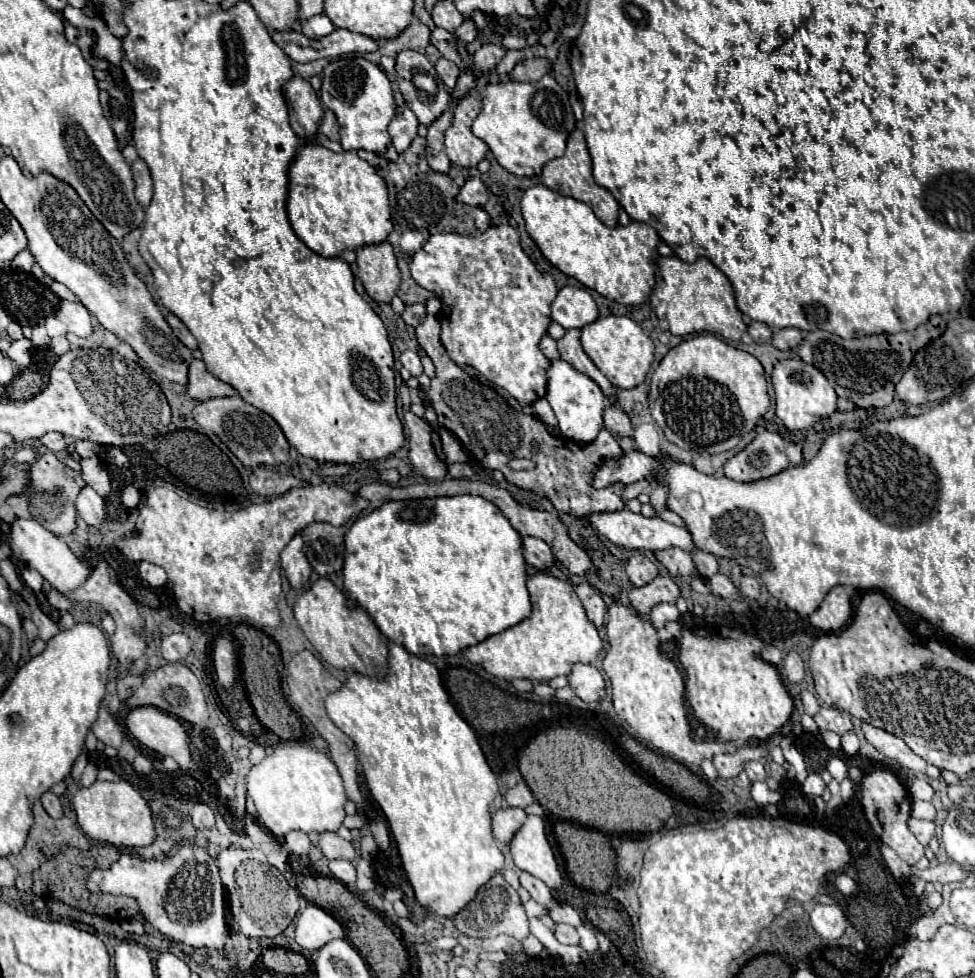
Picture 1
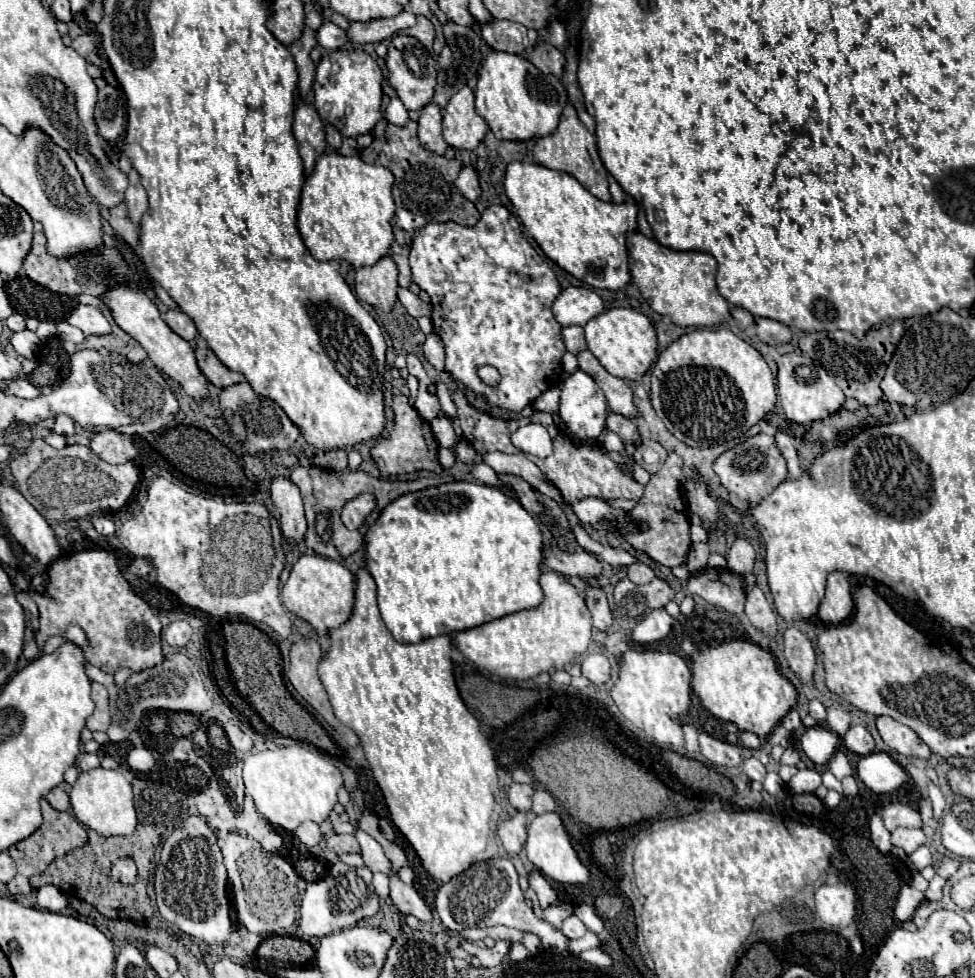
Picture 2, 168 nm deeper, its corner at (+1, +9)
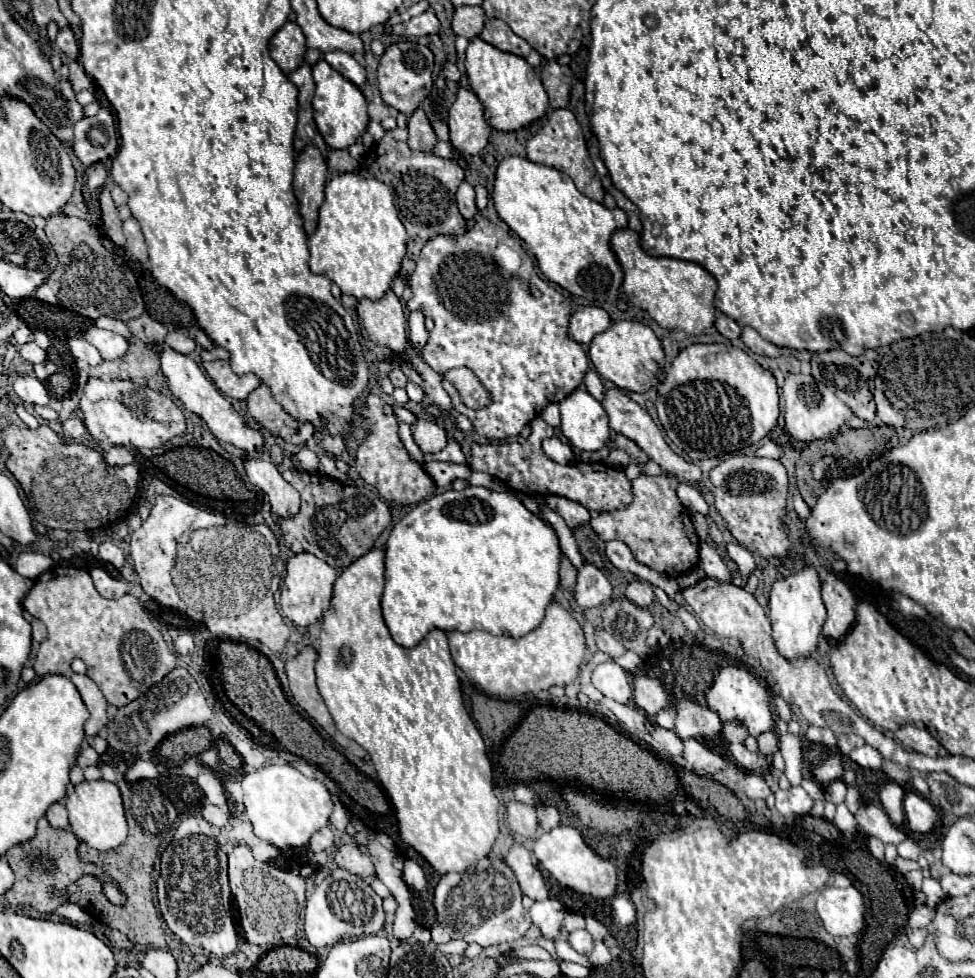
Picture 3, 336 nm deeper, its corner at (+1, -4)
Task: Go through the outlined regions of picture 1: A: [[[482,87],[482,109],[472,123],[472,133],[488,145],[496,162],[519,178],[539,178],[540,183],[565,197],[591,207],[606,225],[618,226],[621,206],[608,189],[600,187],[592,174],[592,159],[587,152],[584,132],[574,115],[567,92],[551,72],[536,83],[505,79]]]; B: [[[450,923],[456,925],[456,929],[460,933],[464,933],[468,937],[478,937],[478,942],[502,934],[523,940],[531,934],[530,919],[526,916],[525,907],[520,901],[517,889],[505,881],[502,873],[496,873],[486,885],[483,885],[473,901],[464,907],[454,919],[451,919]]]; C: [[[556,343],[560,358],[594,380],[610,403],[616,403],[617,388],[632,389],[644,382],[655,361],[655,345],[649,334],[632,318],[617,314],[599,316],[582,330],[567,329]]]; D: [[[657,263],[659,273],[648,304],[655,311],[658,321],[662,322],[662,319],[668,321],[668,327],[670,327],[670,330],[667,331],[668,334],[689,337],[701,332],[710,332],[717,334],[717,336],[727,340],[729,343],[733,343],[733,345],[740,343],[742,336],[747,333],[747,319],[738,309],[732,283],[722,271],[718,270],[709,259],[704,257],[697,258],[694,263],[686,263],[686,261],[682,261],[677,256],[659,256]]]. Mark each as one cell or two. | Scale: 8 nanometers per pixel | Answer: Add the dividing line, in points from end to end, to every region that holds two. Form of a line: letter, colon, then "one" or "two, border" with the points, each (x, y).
A: two, border (578, 125), (567, 137), (563, 153), (550, 160), (542, 168), (538, 177)
B: one
C: two, border (581, 330), (579, 340), (585, 354), (615, 389)
D: one

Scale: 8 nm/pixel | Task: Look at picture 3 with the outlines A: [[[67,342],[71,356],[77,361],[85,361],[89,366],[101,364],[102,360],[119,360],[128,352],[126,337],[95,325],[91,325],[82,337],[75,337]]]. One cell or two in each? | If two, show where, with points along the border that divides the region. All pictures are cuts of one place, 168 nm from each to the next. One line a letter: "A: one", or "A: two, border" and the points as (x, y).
A: two, border (81, 338), (89, 342), (102, 359)

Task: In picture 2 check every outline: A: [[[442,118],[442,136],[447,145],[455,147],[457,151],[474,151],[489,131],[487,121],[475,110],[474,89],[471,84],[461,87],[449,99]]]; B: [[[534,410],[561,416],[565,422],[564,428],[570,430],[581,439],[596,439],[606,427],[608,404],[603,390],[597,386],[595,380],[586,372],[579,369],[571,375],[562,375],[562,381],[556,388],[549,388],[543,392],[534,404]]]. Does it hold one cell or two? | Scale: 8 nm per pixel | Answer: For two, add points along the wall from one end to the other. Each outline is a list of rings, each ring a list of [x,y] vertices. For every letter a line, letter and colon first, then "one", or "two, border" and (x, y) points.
A: one
B: two, border (559, 386), (560, 395), (556, 414)

